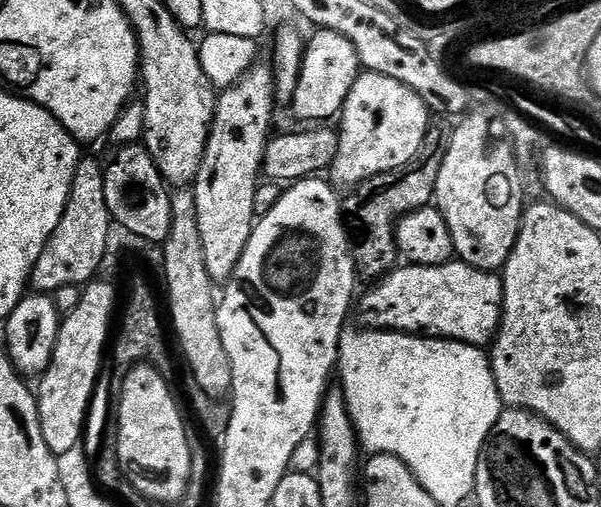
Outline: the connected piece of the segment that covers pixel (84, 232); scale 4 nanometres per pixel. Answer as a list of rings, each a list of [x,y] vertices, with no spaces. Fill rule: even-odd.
[[[88,157],[81,158],[80,164],[74,169],[74,181],[62,221],[58,229],[54,229],[42,257],[38,257],[32,270],[30,283],[37,292],[53,293],[63,286],[83,288],[97,278],[96,270],[103,265],[104,257],[109,254],[107,234],[113,223],[103,192],[104,172],[103,162]]]

